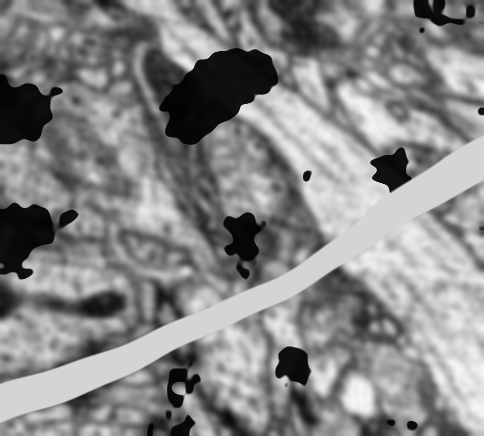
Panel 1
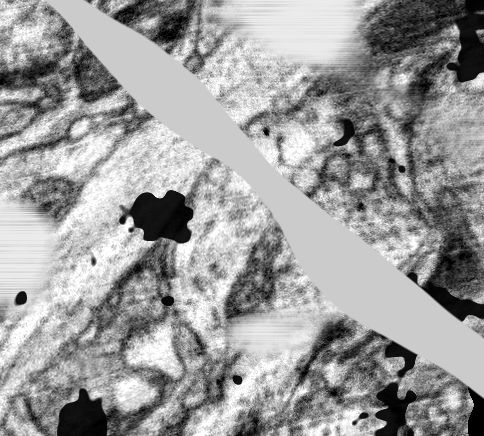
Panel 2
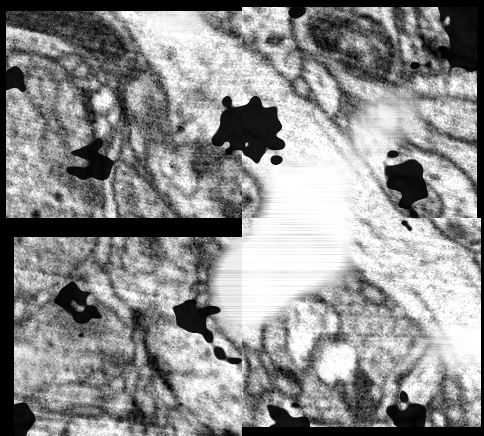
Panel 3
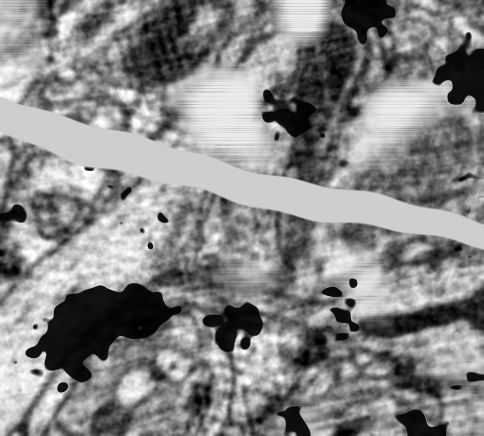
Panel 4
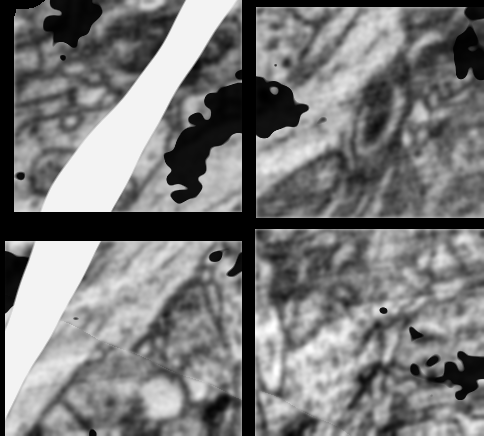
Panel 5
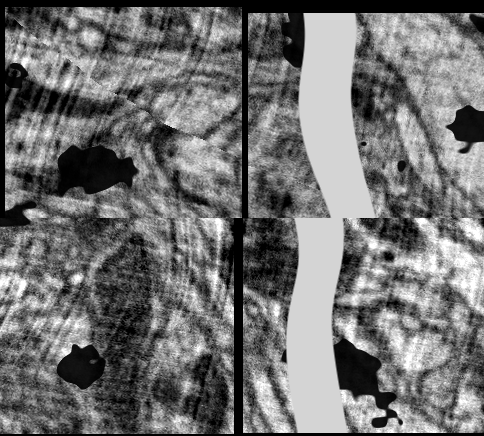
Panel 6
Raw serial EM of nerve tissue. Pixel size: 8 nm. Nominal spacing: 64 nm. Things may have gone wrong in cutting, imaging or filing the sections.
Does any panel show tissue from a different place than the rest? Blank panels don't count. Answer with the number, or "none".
none

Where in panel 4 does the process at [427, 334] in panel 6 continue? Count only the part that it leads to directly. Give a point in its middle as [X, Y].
[15, 242]

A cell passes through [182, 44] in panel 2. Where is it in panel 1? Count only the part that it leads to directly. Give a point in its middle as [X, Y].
[307, 73]

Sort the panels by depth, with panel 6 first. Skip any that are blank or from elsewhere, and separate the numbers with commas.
6, 4, 1, 5, 3, 2

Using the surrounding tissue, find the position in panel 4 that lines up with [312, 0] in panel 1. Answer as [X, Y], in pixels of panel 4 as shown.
[138, 28]

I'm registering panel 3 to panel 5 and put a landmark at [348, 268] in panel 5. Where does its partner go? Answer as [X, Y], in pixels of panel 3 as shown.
[186, 265]

